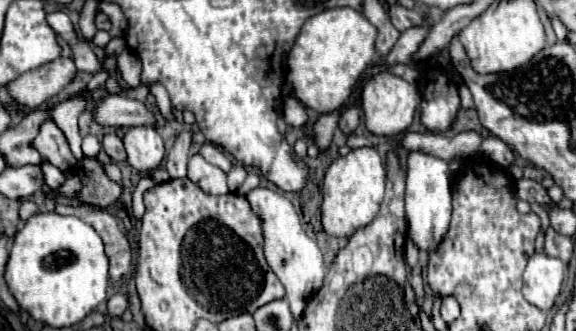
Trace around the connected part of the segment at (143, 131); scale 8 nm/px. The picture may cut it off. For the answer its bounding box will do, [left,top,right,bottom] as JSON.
[124,127,164,173]

